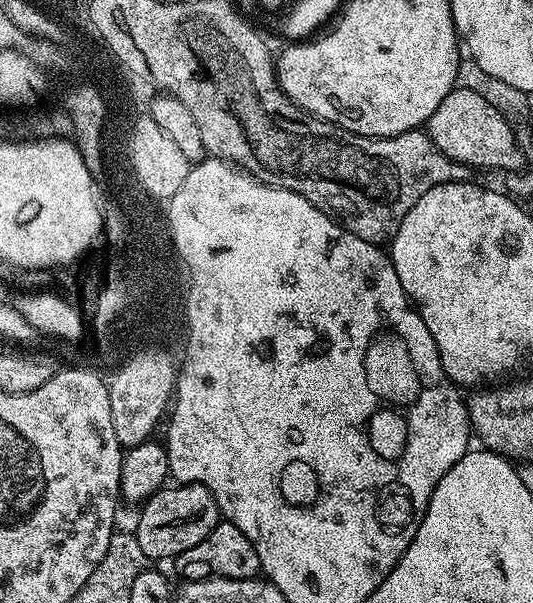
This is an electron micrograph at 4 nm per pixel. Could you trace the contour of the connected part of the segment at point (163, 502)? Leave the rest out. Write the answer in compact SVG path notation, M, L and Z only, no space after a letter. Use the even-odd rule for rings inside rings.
M173 483L162 487L151 494L140 509L135 536L139 547L143 547L146 559L175 559L183 551L191 551L191 547L195 547L195 543L203 543L203 539L211 535L217 522L222 520L219 507L215 503L215 495L211 495L207 487L196 483Z

